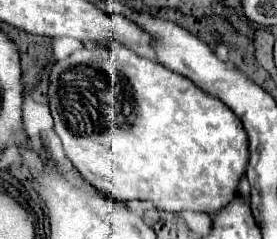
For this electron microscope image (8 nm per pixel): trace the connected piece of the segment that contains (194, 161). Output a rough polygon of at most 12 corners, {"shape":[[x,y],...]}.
{"shape":[[98,43],[54,133],[112,199],[216,213],[248,137],[188,77]]}

